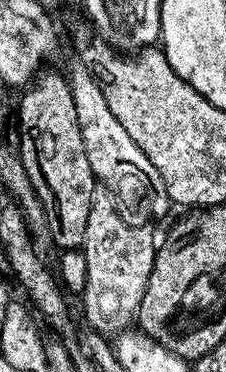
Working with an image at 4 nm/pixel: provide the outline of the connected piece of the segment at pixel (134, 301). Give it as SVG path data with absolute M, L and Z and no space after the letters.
M94 190L91 213L87 213L87 233L83 250L87 261L87 285L81 294L85 317L96 334L113 337L128 330L142 303L147 281L151 277L158 244L149 231L128 223L117 212L117 204L108 190Z

